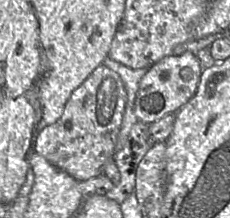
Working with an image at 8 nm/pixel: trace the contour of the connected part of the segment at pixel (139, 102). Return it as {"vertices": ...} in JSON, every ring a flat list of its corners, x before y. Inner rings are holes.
{"vertices":[[189,51,180,55,168,55,149,67,139,82,135,97,134,114,137,120,150,125,167,114,176,114,194,96,202,71,197,56],[184,68,191,70,190,80,181,77]]}

